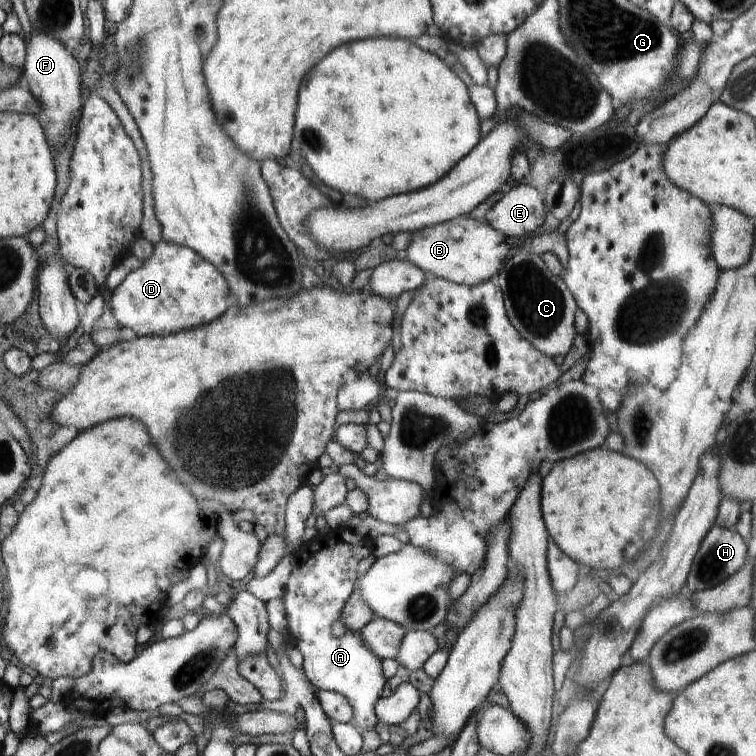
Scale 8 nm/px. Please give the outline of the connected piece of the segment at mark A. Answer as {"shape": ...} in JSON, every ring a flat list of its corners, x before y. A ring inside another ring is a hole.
{"shape":[[346,526,303,541,298,550,290,554,294,568,280,596,288,621,288,643,302,654,301,669,306,678,318,689,342,694,354,710,351,723,361,732,374,729,379,722,374,714,374,704,387,679,382,660,366,648,360,632,344,626,342,607,356,587,358,563,372,555,373,550,374,541,362,538]]}

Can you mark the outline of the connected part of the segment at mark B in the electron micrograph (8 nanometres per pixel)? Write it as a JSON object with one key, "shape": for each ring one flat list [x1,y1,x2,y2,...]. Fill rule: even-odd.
{"shape":[[467,215,413,232,410,244,402,255,410,264,418,266,424,272,430,272,433,277,472,286,495,280,512,250,506,238,483,219,476,220]]}

